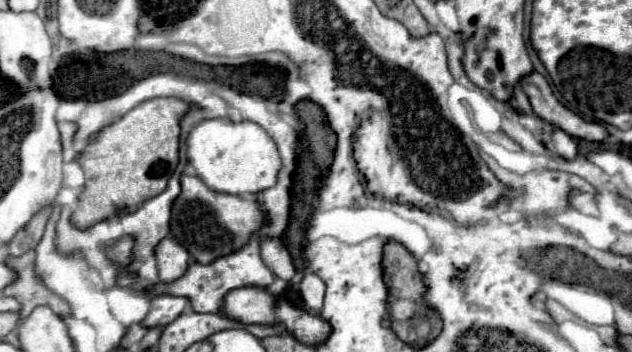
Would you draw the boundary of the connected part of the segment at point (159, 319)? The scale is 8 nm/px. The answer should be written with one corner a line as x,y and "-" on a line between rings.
160,294
160,296
154,296
150,304
152,304
150,312
142,324
148,328
156,328
156,326
166,326
172,320
176,320
176,316
180,316
190,306
190,300
184,296

